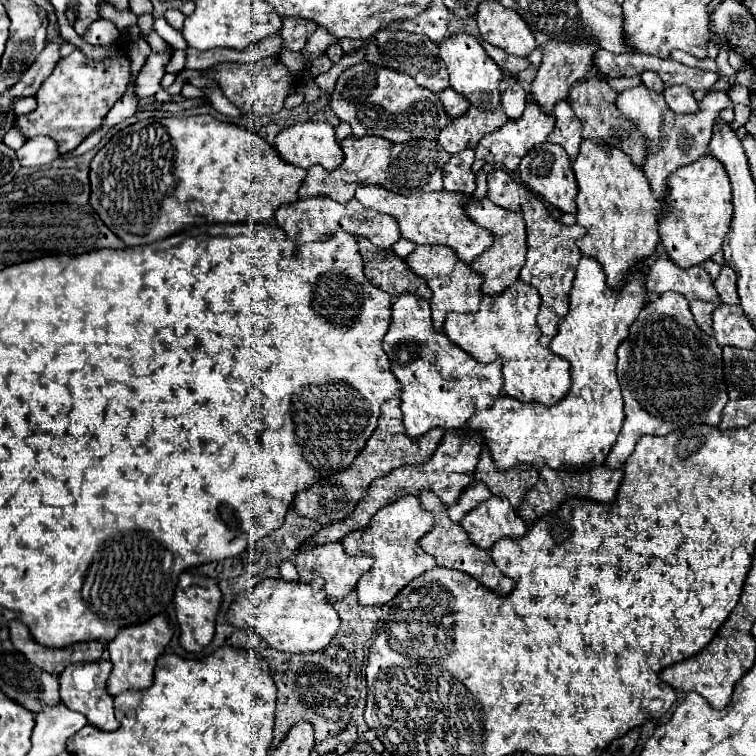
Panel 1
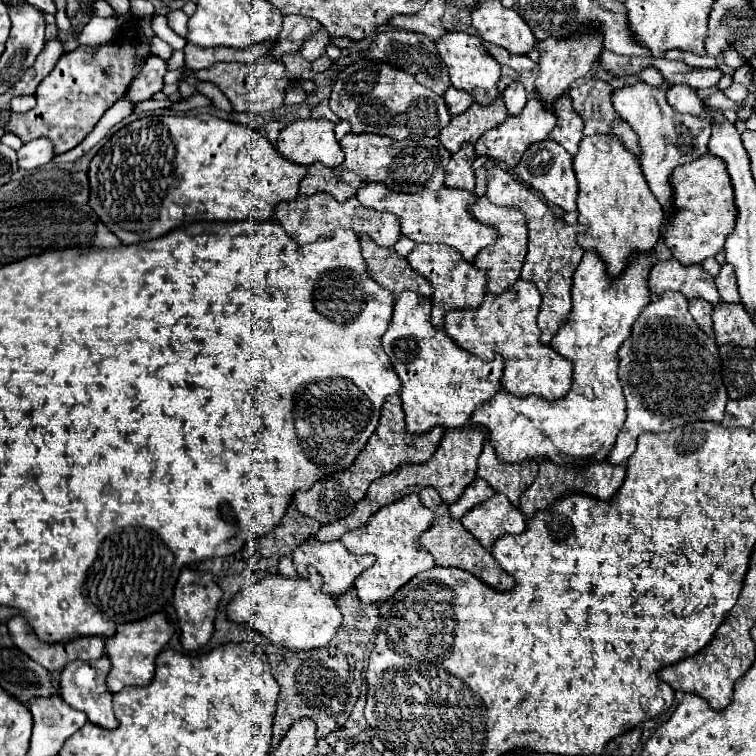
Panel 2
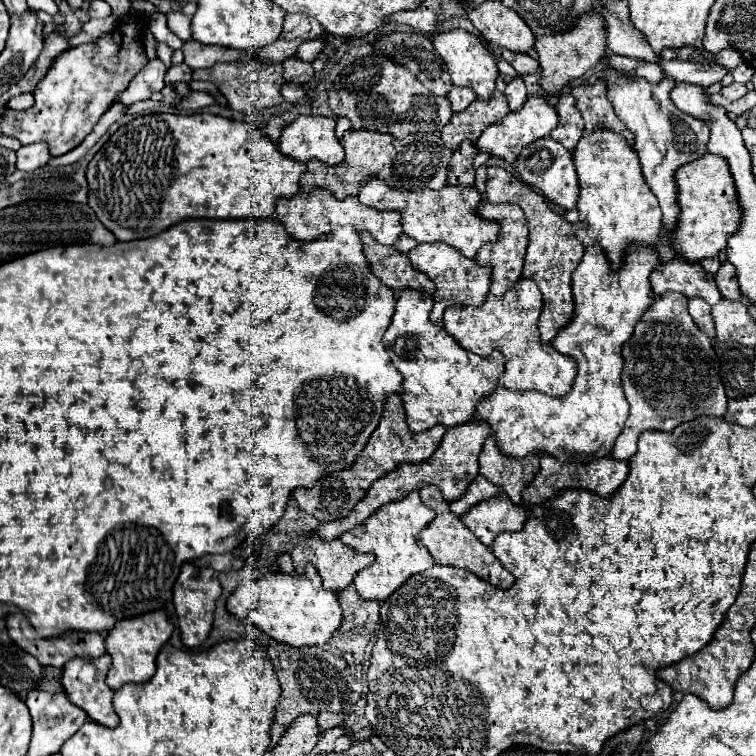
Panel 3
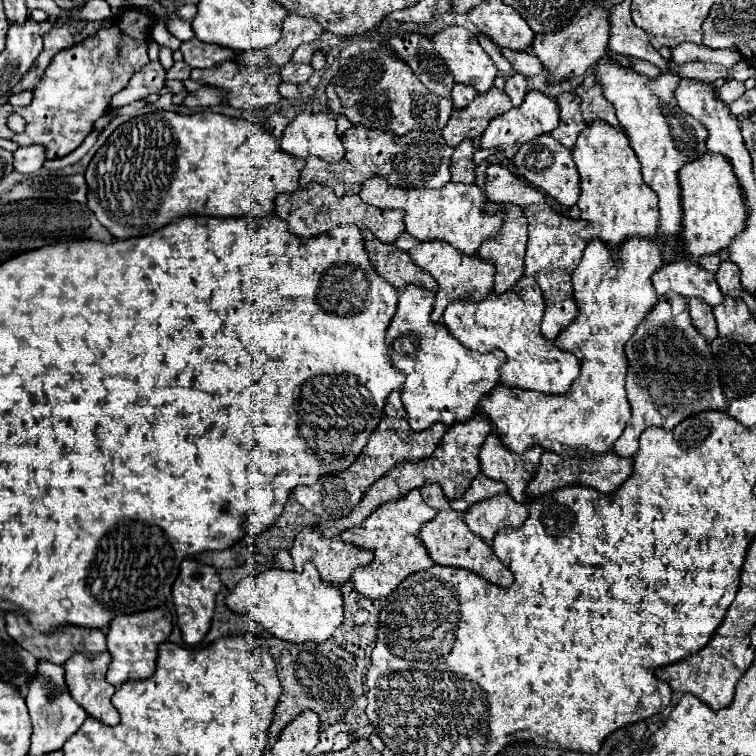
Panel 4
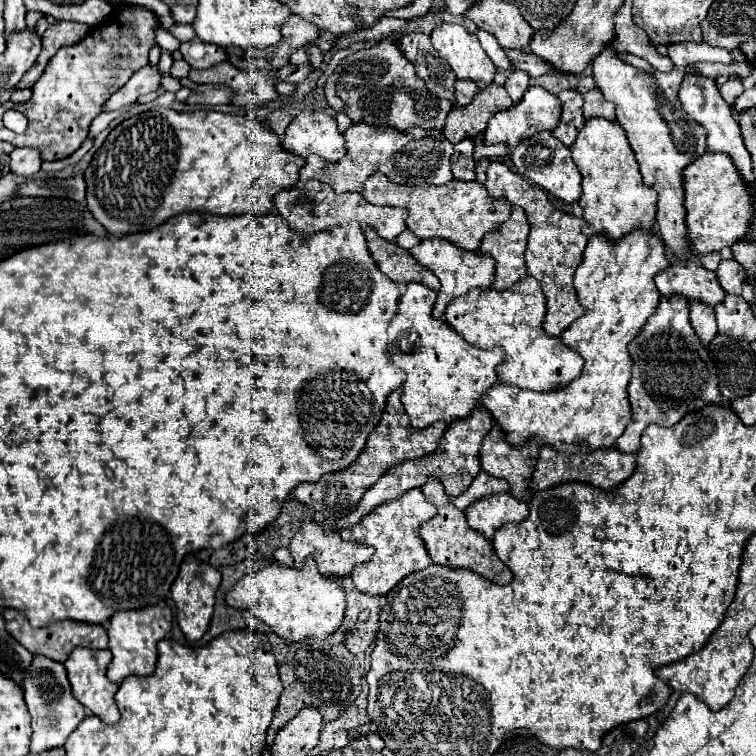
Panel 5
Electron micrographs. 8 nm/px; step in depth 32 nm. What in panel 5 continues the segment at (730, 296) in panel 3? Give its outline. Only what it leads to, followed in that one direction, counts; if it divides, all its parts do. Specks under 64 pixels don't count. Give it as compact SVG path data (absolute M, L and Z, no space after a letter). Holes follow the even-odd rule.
M722 260L716 270L718 282L726 294L740 296L744 286L744 270L740 270L740 264L734 260Z

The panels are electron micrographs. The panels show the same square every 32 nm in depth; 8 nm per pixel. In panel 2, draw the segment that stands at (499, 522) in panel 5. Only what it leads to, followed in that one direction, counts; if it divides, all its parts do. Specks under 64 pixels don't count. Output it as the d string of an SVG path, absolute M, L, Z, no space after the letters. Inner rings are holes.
M494 494L480 506L474 506L468 514L464 514L460 522L484 548L490 548L504 534L522 534L526 530L526 518L520 514L516 506L508 502L508 498L504 498L504 494Z

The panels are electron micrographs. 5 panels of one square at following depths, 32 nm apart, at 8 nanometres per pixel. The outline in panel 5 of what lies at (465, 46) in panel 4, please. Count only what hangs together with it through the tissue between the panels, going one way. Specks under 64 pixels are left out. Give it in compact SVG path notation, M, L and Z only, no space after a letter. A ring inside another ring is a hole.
M440 24L430 38L458 80L472 80L480 90L492 84L496 66L482 50L476 34L470 34L460 24Z

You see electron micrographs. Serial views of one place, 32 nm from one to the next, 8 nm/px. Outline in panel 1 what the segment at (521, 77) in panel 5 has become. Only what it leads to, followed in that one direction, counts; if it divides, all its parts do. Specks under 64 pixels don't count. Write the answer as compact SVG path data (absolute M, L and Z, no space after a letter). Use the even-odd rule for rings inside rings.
M516 82L502 94L502 110L508 120L518 120L524 112L524 106L526 106L526 92Z

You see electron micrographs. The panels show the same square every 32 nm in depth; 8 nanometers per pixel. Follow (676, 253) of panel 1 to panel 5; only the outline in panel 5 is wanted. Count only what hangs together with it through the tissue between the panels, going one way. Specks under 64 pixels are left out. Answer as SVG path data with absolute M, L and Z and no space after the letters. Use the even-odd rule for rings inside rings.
M706 152L704 156L700 156L692 164L688 164L682 170L682 176L684 176L684 208L686 208L686 230L688 230L690 250L696 256L702 256L708 252L718 252L724 246L732 246L738 238L744 238L744 234L748 232L748 222L752 220L754 204L752 204L750 190L746 188L742 178L736 174L732 160L726 158L726 154Z

